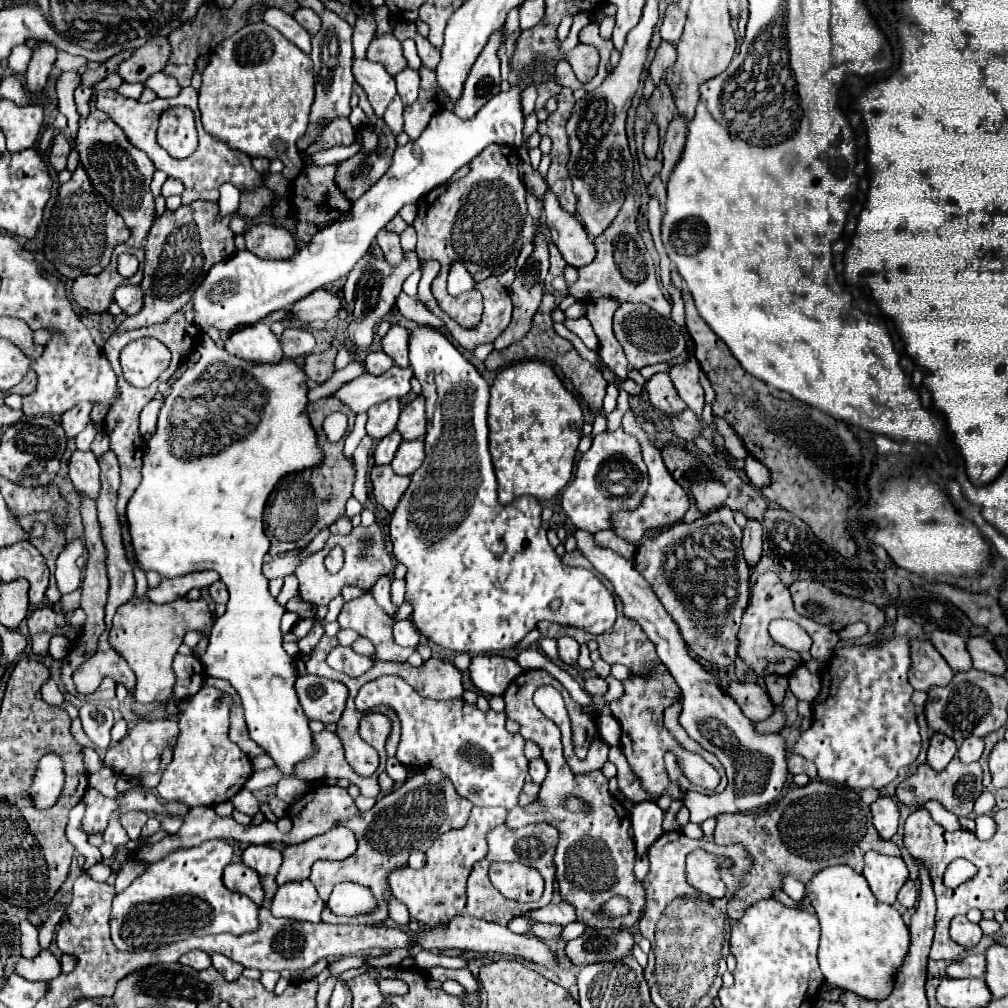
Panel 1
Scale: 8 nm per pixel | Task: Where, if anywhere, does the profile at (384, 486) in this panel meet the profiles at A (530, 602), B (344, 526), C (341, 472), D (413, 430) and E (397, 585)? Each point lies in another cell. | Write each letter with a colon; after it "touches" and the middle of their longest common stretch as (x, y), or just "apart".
A: touches (402, 497)
B: apart
C: apart
D: apart
E: apart

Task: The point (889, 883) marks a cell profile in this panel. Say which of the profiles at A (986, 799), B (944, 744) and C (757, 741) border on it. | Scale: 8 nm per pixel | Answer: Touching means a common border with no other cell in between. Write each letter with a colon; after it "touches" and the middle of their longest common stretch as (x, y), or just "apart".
A: apart
B: apart
C: apart

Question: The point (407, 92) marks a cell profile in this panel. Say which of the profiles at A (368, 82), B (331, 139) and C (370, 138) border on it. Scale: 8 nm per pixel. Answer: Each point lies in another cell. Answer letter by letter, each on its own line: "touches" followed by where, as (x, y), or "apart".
A: touches (396, 85)
B: apart
C: apart

